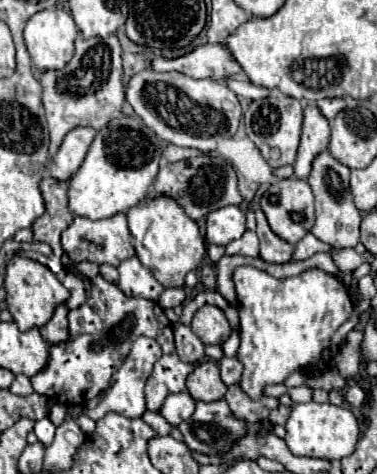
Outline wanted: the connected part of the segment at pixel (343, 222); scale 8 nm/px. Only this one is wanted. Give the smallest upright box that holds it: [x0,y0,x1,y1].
[309,151,361,247]

